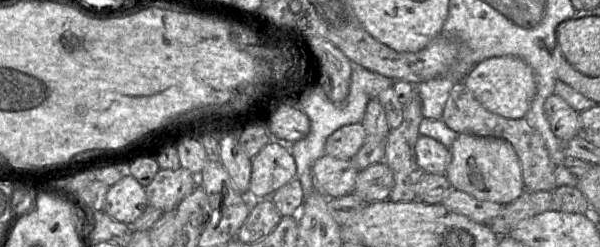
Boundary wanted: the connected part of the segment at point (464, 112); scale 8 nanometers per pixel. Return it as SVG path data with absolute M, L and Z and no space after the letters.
M458 82L446 102L442 120L458 134L494 137L508 141L514 148L520 163L524 190L553 191L556 189L555 168L540 133L530 127L525 119L507 119L486 110L463 82Z

